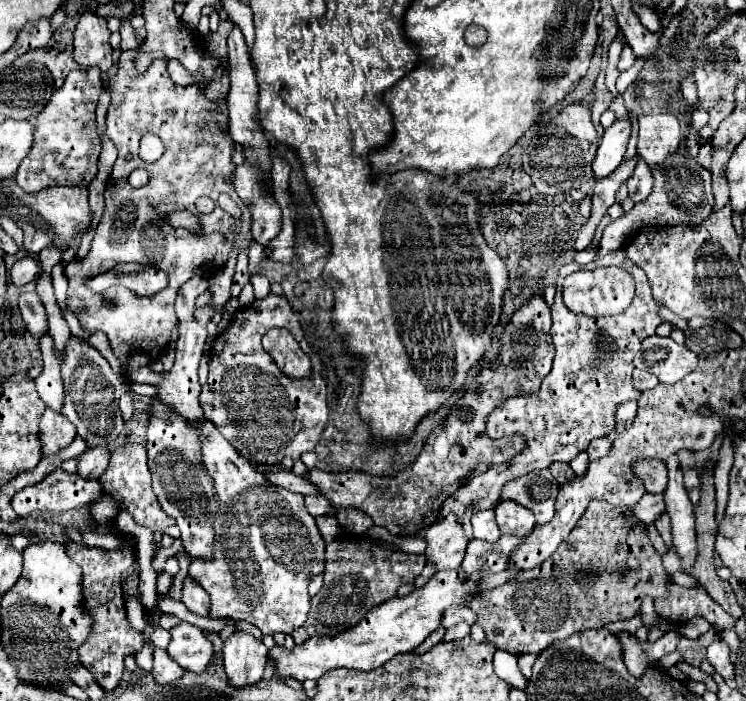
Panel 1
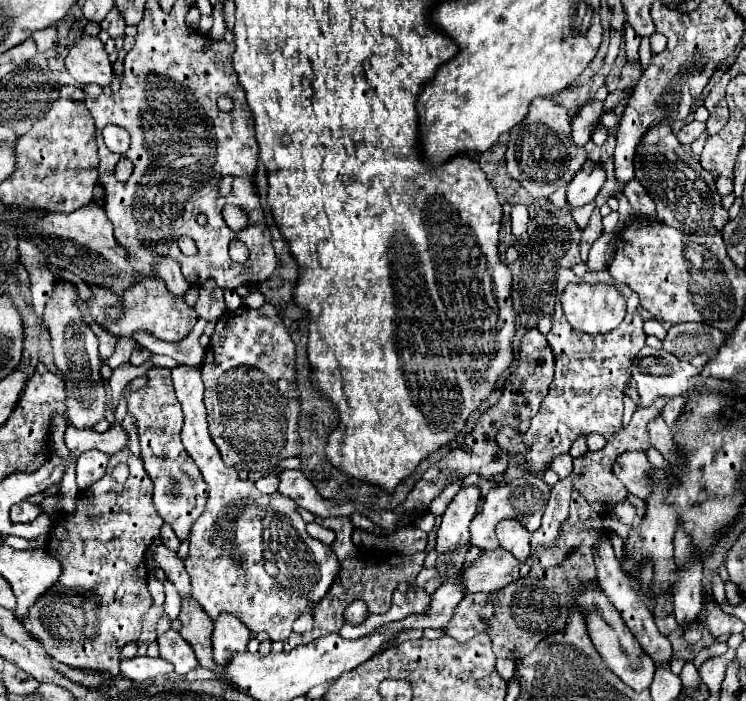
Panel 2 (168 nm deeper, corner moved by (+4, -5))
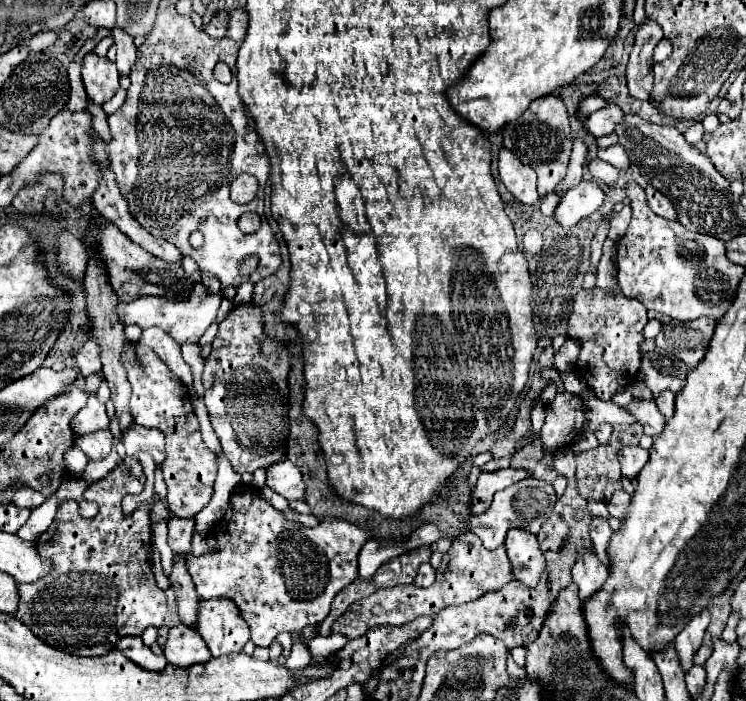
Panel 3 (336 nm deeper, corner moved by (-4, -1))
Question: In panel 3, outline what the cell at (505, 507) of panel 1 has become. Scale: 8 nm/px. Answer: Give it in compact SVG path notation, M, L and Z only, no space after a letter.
M511 529L507 531L505 549L513 563L513 577L527 587L535 587L539 575L545 569L545 559L539 549L537 537L525 529Z

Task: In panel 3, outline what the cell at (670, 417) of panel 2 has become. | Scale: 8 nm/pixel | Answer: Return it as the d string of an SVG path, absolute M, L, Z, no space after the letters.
M663 391L663 393L655 399L659 411L661 411L667 419L671 419L671 417L675 415L675 397L677 397L677 395L671 393L671 391Z

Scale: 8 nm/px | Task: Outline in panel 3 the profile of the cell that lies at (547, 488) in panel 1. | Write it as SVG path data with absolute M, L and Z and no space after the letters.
M527 477L503 491L497 491L491 507L485 513L481 513L477 517L469 517L469 529L483 541L485 549L497 549L505 543L505 533L511 527L527 529L529 533L537 535L541 525L545 523L545 519L549 519L549 511L553 511L555 501L557 501L557 495L555 495L555 489L551 483Z

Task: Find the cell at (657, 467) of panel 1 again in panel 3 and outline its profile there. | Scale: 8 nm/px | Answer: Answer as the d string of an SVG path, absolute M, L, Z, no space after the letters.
M637 445L637 447L623 447L623 449L619 451L621 473L623 473L627 479L635 479L647 461L649 461L649 451L645 451L645 449L639 447L639 445Z

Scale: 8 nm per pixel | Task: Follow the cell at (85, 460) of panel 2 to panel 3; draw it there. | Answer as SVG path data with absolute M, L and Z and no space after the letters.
M93 431L89 435L83 435L77 447L89 457L89 461L101 461L111 453L113 435L111 431Z

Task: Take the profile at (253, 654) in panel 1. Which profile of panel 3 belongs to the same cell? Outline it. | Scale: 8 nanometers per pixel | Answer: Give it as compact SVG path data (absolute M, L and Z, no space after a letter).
M209 599L201 603L201 623L197 631L205 639L211 655L243 651L249 641L249 625L231 599Z

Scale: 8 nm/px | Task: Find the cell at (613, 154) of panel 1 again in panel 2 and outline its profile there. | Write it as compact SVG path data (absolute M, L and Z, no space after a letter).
M601 165L577 171L577 175L567 187L567 203L571 207L583 207L591 203L597 191L603 187L603 183L605 183L605 169Z

